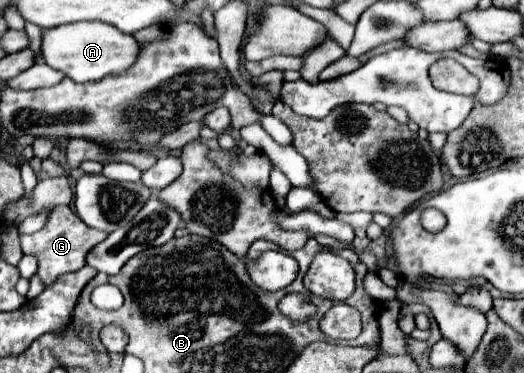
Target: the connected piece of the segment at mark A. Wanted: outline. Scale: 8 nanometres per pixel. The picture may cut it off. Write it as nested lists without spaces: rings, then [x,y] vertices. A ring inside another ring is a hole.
[[[77,22],[45,30],[41,56],[51,68],[65,72],[75,82],[99,82],[105,76],[127,72],[135,64],[139,50],[141,44],[137,42],[137,38],[131,34],[123,34],[113,24]]]

